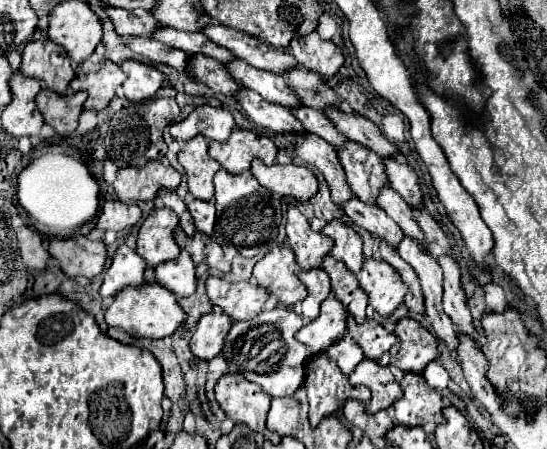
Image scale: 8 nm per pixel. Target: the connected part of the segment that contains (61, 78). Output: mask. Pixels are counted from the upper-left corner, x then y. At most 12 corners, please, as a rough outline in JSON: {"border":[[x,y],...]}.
{"border":[[52,40],[28,42],[22,74],[66,94],[74,78],[66,50]]}

